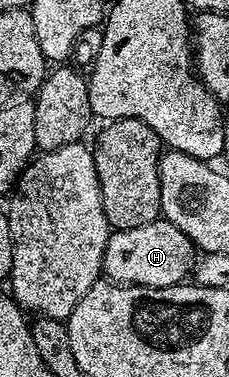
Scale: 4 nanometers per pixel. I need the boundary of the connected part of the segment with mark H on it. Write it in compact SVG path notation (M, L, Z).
M158 218L147 226L135 226L122 232L114 231L105 247L101 271L104 279L114 284L166 288L182 283L190 275L194 264L195 249L183 230L179 230L179 226L167 219Z

